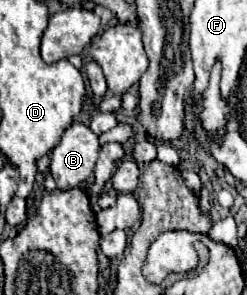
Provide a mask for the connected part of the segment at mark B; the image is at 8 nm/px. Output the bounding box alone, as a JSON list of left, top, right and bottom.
[50,122,98,190]

